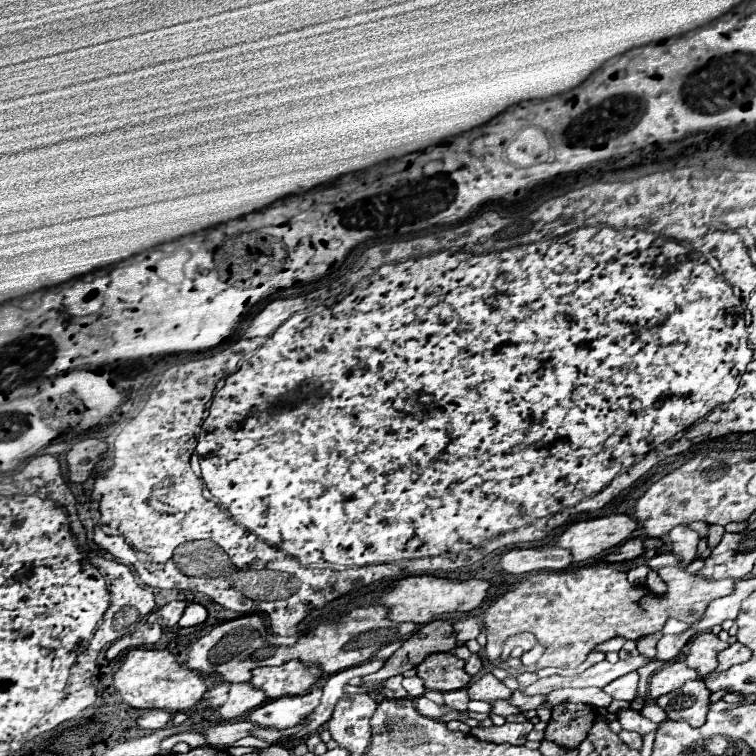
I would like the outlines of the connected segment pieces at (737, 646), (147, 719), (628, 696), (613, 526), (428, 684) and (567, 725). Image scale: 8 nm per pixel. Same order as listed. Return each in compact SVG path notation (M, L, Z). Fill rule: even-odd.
M736 641L728 649L724 649L724 651L718 653L718 667L716 667L716 671L726 671L732 665L738 665L738 663L748 661L751 656L751 650L746 645L742 645L742 643Z
M154 709L154 711L146 711L144 715L140 715L140 717L136 719L136 723L138 723L138 727L140 727L140 729L156 731L156 729L166 727L170 719L172 719L172 713L162 713L162 711Z
M628 673L622 675L618 681L612 681L606 685L602 691L610 695L612 699L622 699L622 701L632 701L636 697L636 687L638 687L638 673Z
M606 515L570 525L554 543L568 549L574 563L596 557L598 553L620 545L636 529L636 521L628 515Z
M452 653L428 655L416 669L418 669L418 677L424 681L424 687L434 691L462 689L472 679L464 671L464 661L454 657Z
M560 703L552 707L552 719L546 727L546 739L562 745L562 747L578 747L590 727L594 725L596 711L590 705L576 703Z

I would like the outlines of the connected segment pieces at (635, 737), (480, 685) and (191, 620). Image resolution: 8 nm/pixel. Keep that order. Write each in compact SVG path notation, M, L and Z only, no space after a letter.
M622 729L620 733L618 733L618 737L624 741L624 743L628 743L630 747L642 747L642 737L636 733L636 731L626 731L626 729Z
M484 673L480 677L476 677L468 687L468 697L470 699L480 699L480 701L496 701L496 699L508 699L512 695L512 691L500 681L496 679L492 673Z
M190 603L184 611L184 615L180 617L180 627L192 627L192 625L200 625L206 619L206 609L200 603Z

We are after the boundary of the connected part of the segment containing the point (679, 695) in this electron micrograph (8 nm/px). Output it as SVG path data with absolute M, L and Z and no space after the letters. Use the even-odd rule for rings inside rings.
M702 679L686 681L678 691L666 693L656 699L672 721L686 721L692 727L700 727L706 721L710 691Z

